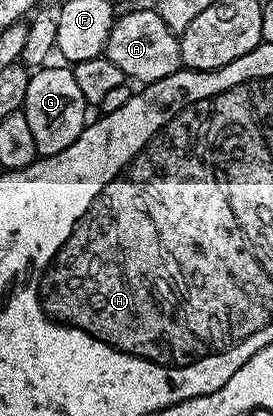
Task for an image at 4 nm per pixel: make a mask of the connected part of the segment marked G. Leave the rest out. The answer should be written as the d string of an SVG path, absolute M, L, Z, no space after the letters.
M44 65L30 74L30 89L26 89L23 113L30 133L34 133L34 145L41 156L57 155L69 147L85 129L84 94L74 81L74 73L67 66Z

